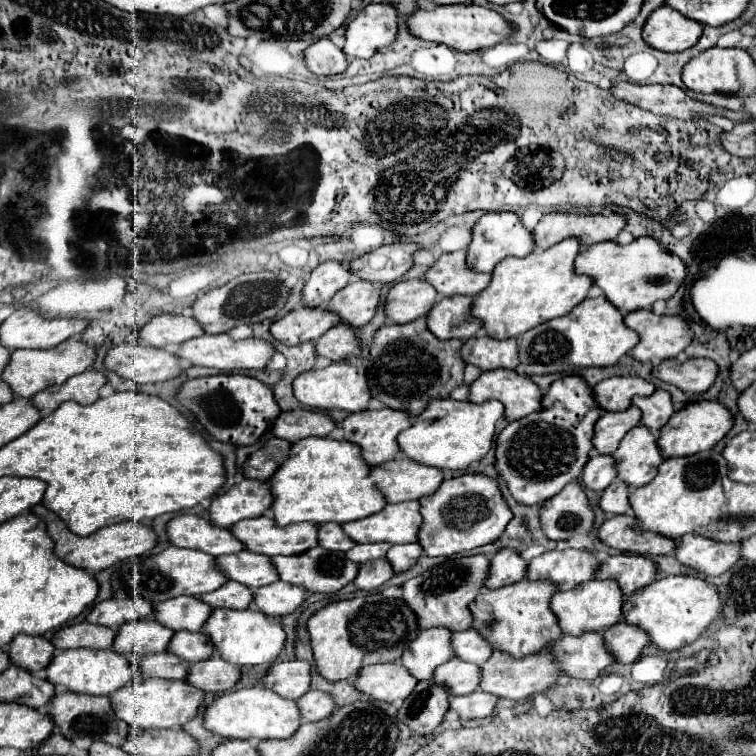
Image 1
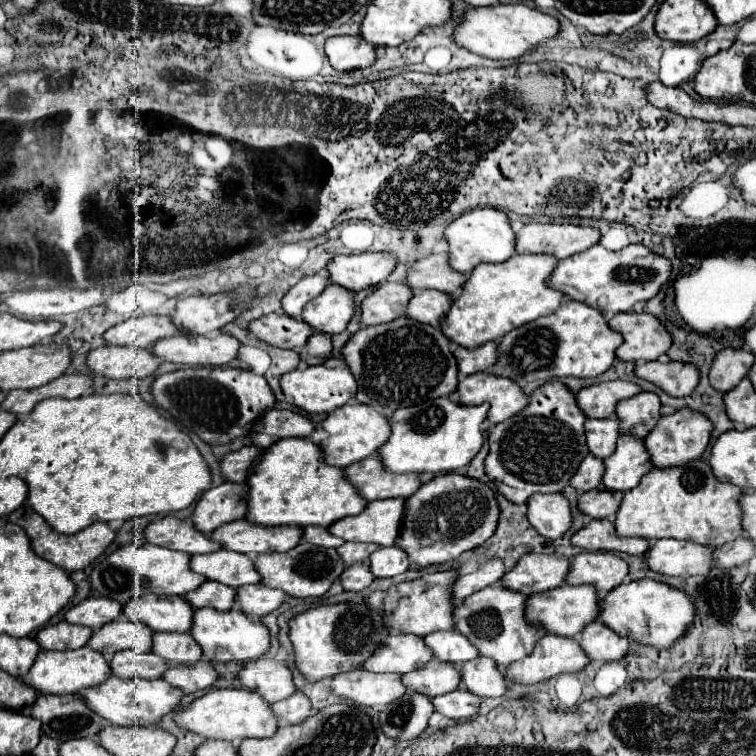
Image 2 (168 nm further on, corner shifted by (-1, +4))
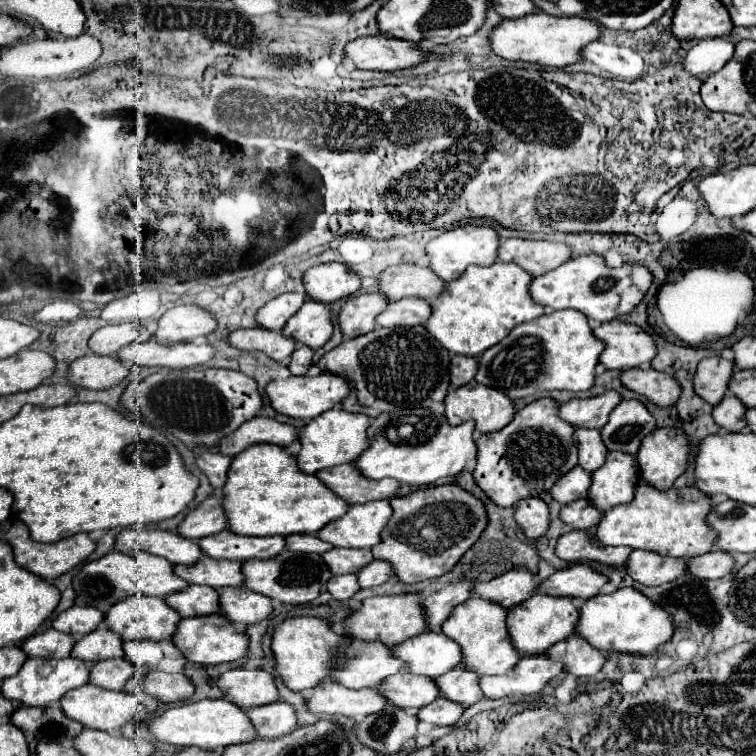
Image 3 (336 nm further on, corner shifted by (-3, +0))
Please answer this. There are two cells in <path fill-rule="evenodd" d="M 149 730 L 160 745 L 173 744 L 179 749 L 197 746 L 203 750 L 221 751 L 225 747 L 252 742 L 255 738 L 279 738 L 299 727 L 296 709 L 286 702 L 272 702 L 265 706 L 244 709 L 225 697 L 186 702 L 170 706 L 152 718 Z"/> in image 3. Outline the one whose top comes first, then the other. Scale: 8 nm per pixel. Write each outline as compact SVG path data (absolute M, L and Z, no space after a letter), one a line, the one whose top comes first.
M225 697L217 699L202 699L186 702L180 706L170 706L159 716L152 718L149 730L160 745L173 744L179 749L197 746L203 750L221 751L225 747L252 742L257 738L252 720L248 717L247 709Z
M286 702L256 706L247 713L259 738L279 738L299 727L296 709Z

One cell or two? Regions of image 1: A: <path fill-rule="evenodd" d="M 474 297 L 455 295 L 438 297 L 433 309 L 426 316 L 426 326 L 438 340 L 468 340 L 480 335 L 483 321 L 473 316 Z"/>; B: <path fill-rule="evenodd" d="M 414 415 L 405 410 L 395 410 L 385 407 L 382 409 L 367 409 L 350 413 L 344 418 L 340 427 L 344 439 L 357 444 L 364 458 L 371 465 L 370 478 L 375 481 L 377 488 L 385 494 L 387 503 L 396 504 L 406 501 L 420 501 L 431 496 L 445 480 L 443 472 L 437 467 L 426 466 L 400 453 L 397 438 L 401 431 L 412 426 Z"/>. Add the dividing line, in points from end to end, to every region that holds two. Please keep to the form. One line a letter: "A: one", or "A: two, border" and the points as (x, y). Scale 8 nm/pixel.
A: one
B: two, border (400, 454), (393, 459), (372, 467)

